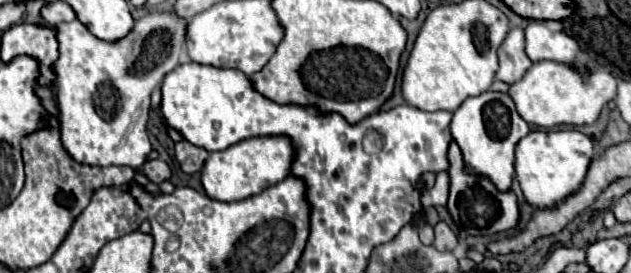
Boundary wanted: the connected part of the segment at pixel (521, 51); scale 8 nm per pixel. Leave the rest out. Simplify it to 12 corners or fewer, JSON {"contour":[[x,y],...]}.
{"contour":[[513,27],[499,49],[495,77],[517,83],[531,61],[525,35]]}

